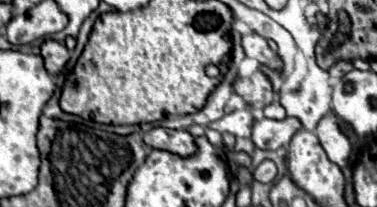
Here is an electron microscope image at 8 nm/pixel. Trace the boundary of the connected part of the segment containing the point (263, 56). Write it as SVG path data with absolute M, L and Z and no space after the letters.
M256 33L254 35L244 35L242 37L242 45L244 45L246 55L250 59L256 59L262 67L268 67L268 69L272 69L276 73L282 71L282 59L278 57L276 51L272 51L268 47L268 41L264 37L260 37Z

